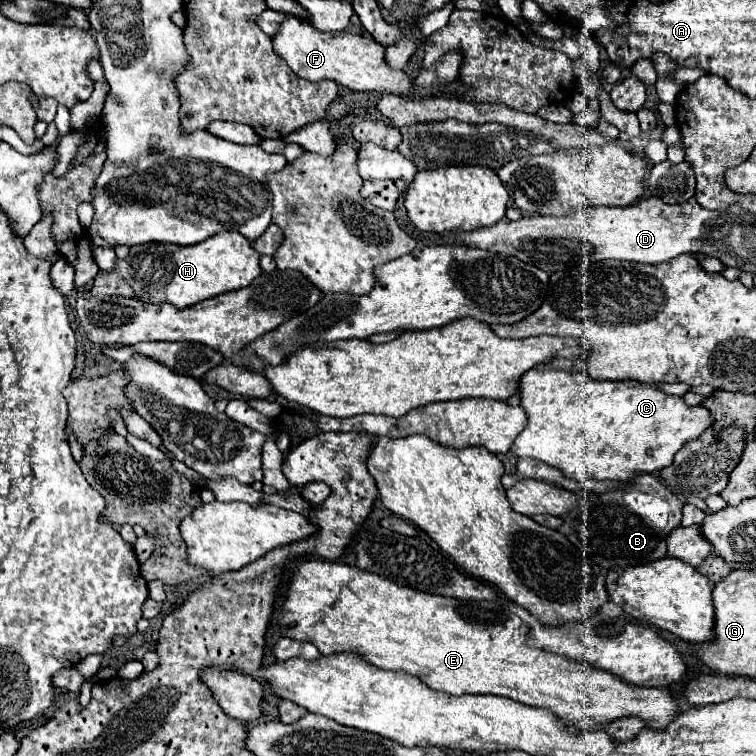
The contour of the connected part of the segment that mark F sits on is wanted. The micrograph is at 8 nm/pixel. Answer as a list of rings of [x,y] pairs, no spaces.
[[[284,14],[284,20],[278,28],[278,32],[272,36],[274,52],[282,56],[288,66],[304,80],[310,82],[322,82],[322,80],[334,80],[336,84],[342,84],[350,90],[362,90],[362,92],[386,92],[386,94],[408,94],[412,90],[410,78],[400,72],[392,70],[384,62],[384,48],[376,44],[370,36],[342,30],[342,32],[322,32],[316,30],[308,20]]]

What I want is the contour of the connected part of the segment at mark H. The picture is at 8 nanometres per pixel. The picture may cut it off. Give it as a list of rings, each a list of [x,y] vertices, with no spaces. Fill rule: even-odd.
[[[220,232],[196,246],[142,244],[132,246],[126,260],[116,262],[114,272],[100,272],[92,282],[92,296],[128,296],[144,302],[170,302],[176,308],[188,308],[206,298],[248,286],[262,274],[260,254],[240,232]]]

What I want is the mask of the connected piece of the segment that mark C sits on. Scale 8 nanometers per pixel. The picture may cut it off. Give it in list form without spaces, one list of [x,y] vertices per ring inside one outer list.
[[[532,368],[528,372],[522,374],[520,378],[520,406],[526,410],[528,414],[528,426],[524,428],[524,432],[514,440],[510,452],[516,458],[534,458],[540,462],[546,462],[554,468],[558,468],[566,478],[572,480],[620,480],[620,482],[628,482],[638,474],[652,474],[662,470],[664,466],[672,464],[674,454],[690,440],[698,438],[710,424],[712,424],[712,416],[704,406],[688,406],[680,396],[670,396],[660,392],[654,386],[628,386],[624,382],[608,382],[608,380],[594,380],[590,376],[586,376],[584,372],[576,370],[576,372],[562,372],[562,370],[542,370],[542,368]]]

